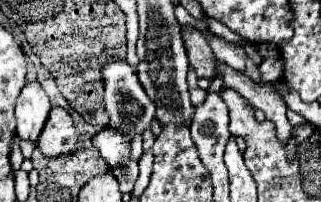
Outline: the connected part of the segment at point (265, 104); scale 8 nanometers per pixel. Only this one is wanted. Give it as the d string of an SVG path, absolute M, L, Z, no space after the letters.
M217 61L217 75L223 79L225 87L235 89L239 95L243 95L255 109L261 109L267 119L271 119L277 125L277 137L281 141L287 141L291 135L291 123L285 117L287 105L281 99L281 95L271 89L271 85L257 85L247 75L231 69L229 65Z

